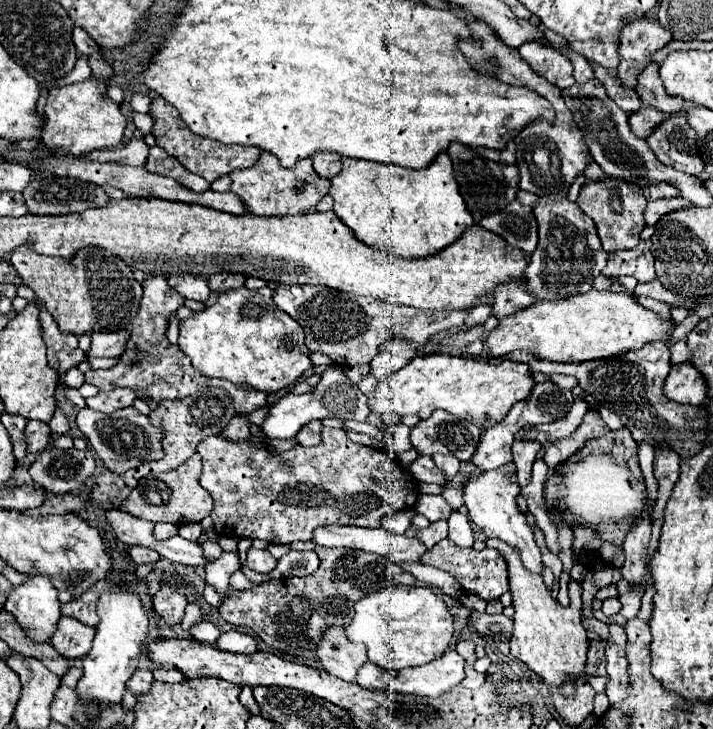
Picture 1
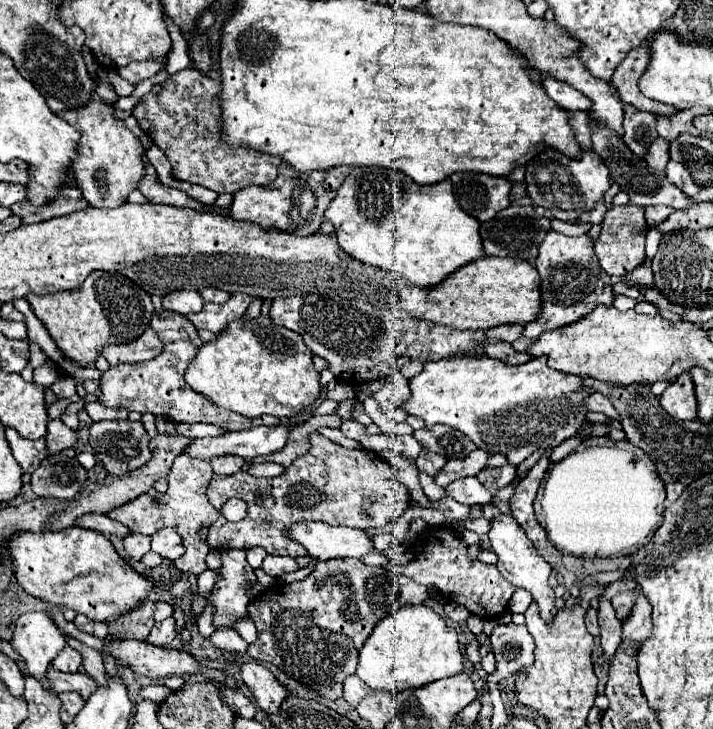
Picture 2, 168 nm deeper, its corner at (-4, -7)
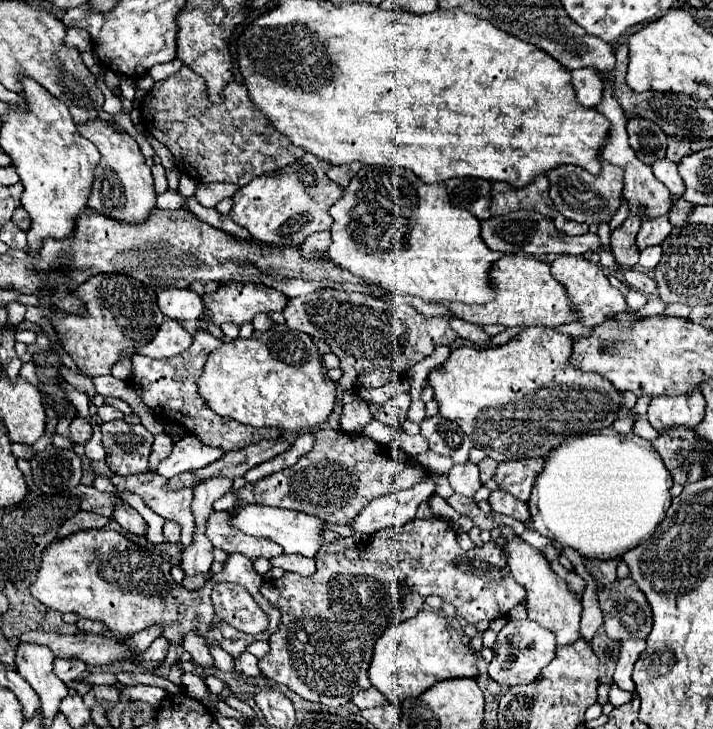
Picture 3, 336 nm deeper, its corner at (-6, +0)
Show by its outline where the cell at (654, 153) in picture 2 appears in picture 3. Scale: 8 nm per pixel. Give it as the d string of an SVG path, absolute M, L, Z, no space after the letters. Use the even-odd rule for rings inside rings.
M667 157L663 159L657 159L653 163L653 173L655 177L667 185L667 189L673 193L673 195L683 195L685 187L683 187L683 179L681 175L677 173L677 165L671 163Z

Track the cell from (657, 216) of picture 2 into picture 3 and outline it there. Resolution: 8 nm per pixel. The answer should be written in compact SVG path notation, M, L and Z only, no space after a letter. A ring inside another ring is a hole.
M659 215L659 219L643 219L641 231L637 235L639 249L645 249L649 245L661 245L663 239L671 233L673 225L667 215Z

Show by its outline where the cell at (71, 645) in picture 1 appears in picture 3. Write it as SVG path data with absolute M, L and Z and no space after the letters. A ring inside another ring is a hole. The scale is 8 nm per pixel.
M55 659L55 673L65 683L81 679L85 669L87 667L85 667L85 663L81 659Z

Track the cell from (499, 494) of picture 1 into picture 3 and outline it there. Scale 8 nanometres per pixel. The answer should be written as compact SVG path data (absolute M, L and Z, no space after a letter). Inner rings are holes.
M513 537L505 543L505 551L507 551L507 563L509 563L509 571L515 577L515 581L519 581L525 589L527 589L527 599L525 599L525 607L527 607L527 617L537 621L541 627L553 631L557 635L557 645L571 645L579 639L579 619L581 619L581 603L579 599L569 593L567 583L551 569L549 561L545 559L545 555L531 547L529 543L525 543L519 537Z

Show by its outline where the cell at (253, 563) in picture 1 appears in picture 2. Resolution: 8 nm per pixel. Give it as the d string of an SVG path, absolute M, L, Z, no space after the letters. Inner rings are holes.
M267 556L263 560L263 570L273 576L273 578L279 578L283 574L289 574L289 572L295 572L299 570L299 564L293 560L293 558L281 558L281 556Z

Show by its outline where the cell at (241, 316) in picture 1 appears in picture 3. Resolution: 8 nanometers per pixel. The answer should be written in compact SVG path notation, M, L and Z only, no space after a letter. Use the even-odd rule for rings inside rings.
M279 323L267 331L253 331L249 339L233 339L211 351L197 387L217 415L253 427L281 427L289 431L323 423L337 395L335 383L327 377L321 353L311 337Z

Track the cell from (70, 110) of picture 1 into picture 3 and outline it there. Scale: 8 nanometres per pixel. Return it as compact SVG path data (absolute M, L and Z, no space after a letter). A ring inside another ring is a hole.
M91 119L87 123L77 123L77 127L79 127L79 133L87 137L101 153L101 161L95 167L95 183L91 187L87 205L93 211L119 221L127 221L127 223L145 221L149 211L155 207L157 193L153 187L151 169L147 167L137 141L129 133L117 131L105 119Z

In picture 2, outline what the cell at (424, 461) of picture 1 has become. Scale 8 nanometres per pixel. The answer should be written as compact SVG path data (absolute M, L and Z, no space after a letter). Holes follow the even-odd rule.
M469 476L469 478L461 478L461 480L451 482L445 488L445 492L447 492L447 496L455 498L457 502L461 502L465 506L491 504L491 492L475 476Z

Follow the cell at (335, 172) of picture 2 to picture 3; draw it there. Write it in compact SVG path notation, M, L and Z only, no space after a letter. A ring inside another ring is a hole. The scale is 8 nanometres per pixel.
M351 163L351 165L339 165L339 167L329 167L327 175L331 181L335 181L341 187L347 187L351 177L361 169L361 163Z

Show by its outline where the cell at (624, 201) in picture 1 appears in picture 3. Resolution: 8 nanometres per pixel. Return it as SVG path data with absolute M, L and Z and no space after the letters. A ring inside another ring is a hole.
M629 215L621 227L611 233L611 251L619 269L633 269L639 263L639 247L635 243L639 227L639 215Z

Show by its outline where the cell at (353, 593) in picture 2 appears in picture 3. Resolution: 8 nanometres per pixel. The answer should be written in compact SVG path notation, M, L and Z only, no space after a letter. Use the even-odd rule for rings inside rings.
M343 553L323 555L321 559L317 557L317 571L309 577L285 573L281 579L265 581L259 591L271 605L281 611L279 629L269 639L271 651L259 659L261 673L271 677L275 683L289 687L303 699L329 707L341 707L349 703L357 691L371 685L367 669L375 641L387 627L413 617L425 603L423 595L415 595L415 591L403 583L403 573L397 567L367 559L351 561Z

